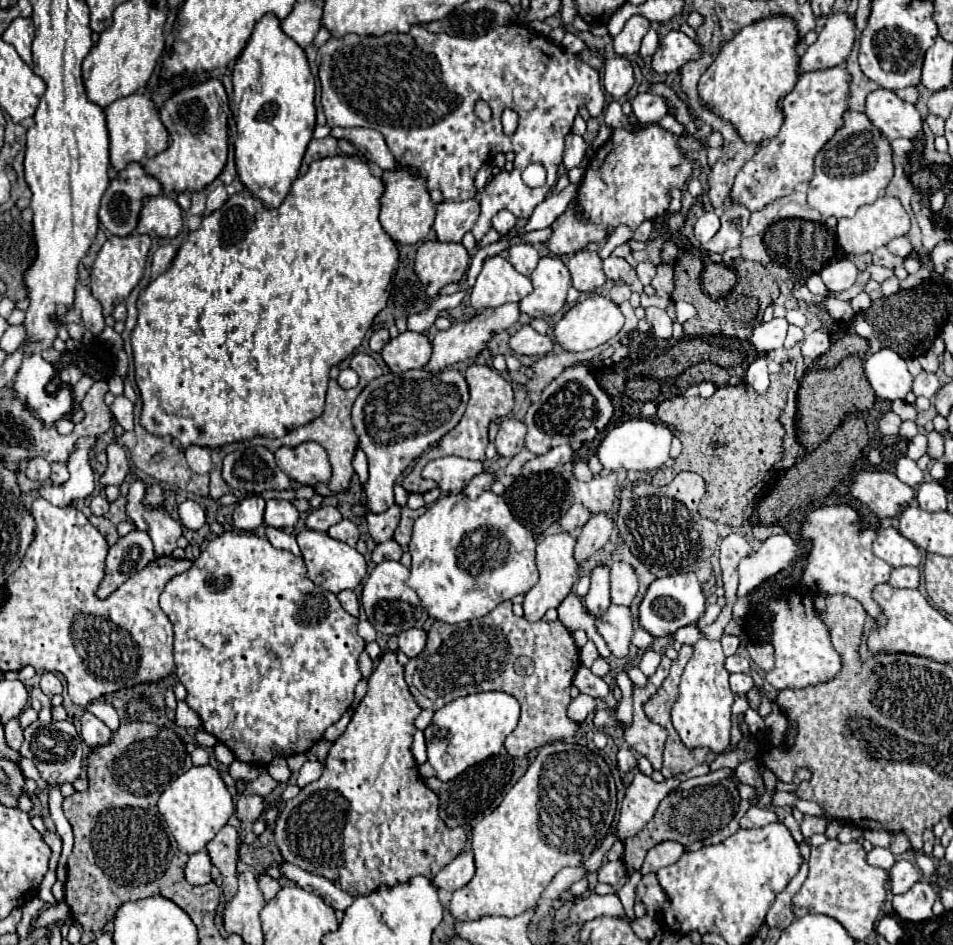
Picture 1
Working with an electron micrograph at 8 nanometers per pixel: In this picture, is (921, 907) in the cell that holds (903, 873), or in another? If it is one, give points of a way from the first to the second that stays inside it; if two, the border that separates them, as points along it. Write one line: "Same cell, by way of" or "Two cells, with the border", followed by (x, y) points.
Two cells, with the border (891, 895), (906, 893), (921, 879)

